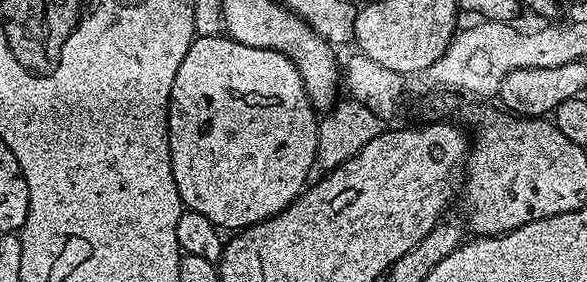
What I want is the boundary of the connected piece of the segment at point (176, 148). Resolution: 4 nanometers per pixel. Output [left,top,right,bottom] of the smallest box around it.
[168,35,319,231]

